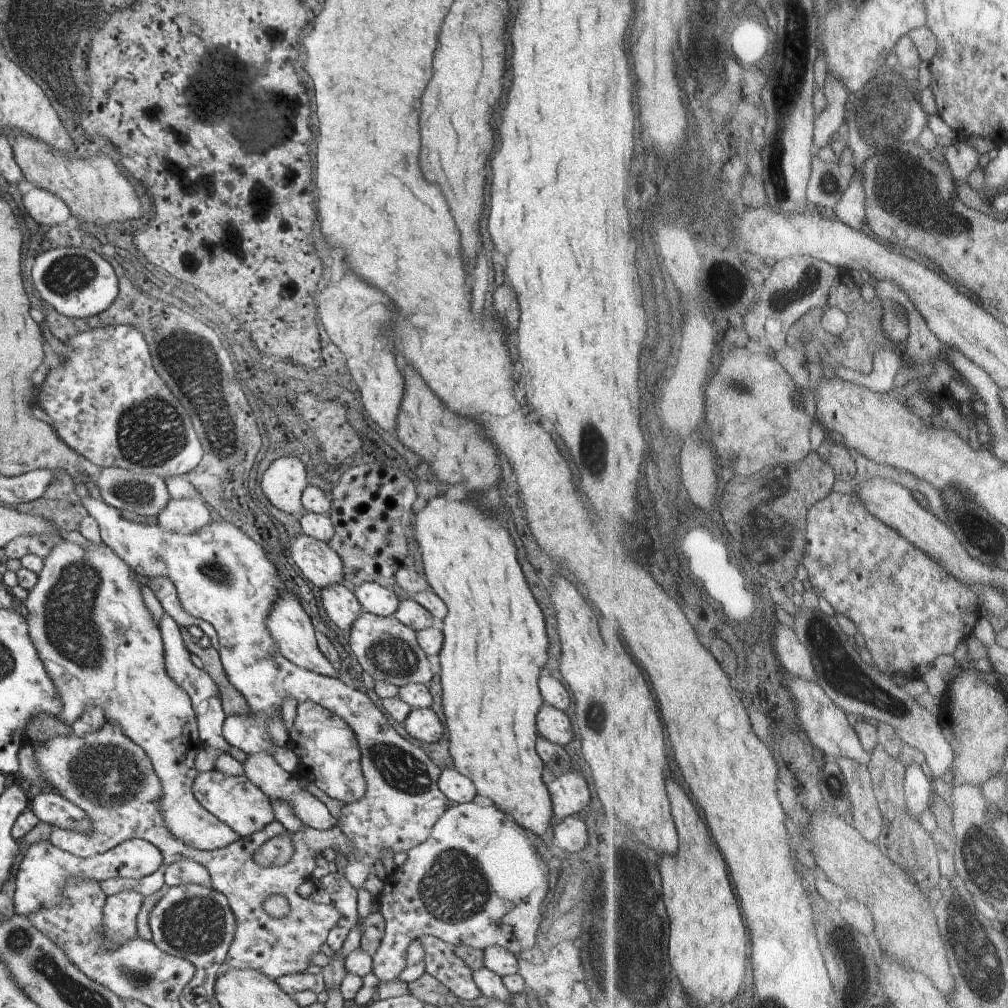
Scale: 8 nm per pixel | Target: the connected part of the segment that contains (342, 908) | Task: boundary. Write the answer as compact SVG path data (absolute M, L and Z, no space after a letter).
M338 872L324 876L312 892L314 900L331 904L341 913L341 918L325 941L335 954L343 948L348 934L357 926L357 892Z

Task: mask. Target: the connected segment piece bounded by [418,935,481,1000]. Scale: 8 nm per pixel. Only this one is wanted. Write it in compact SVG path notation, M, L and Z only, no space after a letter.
M425 935L418 939L425 953L425 973L439 981L456 999L474 1000L481 996L473 980L474 972L456 957L455 946Z

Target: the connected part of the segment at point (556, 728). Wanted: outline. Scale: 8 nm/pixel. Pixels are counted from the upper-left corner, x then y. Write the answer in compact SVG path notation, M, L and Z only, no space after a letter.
M543 704L538 714L538 733L553 744L574 748L577 738L573 722L570 713Z

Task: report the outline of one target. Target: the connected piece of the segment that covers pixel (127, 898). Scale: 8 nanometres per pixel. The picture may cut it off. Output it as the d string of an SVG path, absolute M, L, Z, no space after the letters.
M123 891L105 898L101 921L102 944L108 951L137 936L137 915L143 900L144 897L137 891Z

